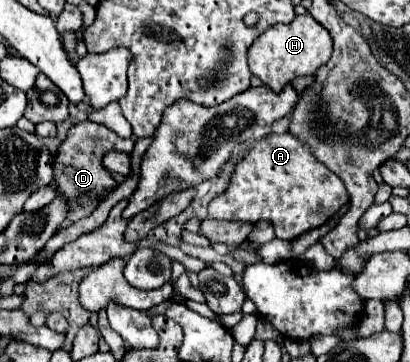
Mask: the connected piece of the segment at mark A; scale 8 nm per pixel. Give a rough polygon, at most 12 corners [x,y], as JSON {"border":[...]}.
{"border":[[293,133],[235,165],[209,217],[291,241],[347,201]]}

